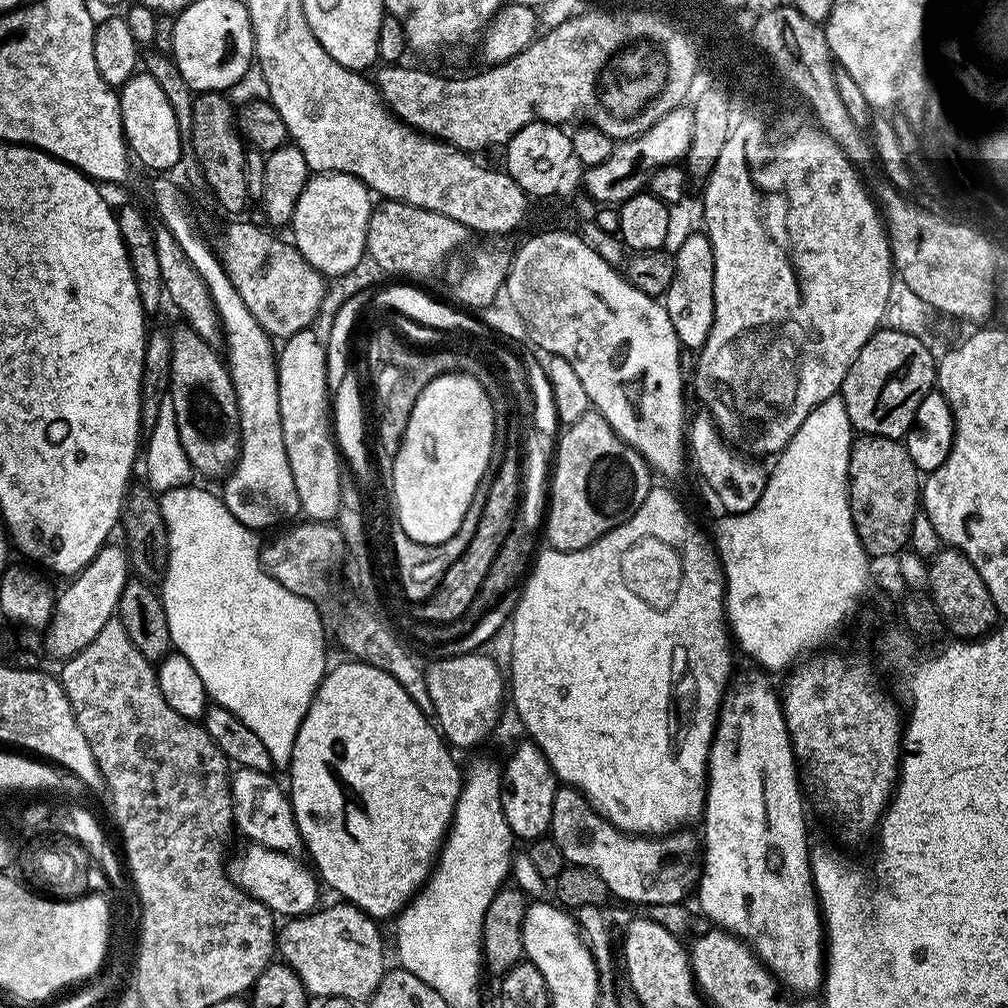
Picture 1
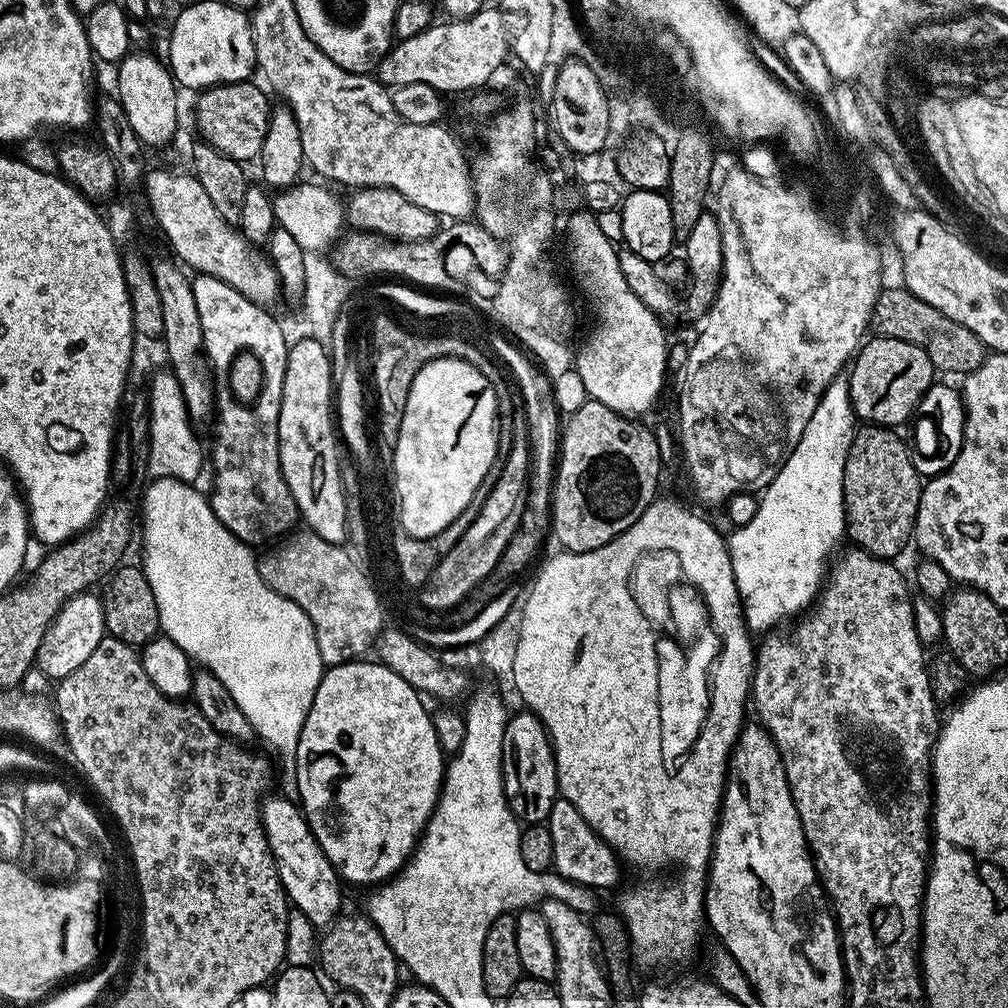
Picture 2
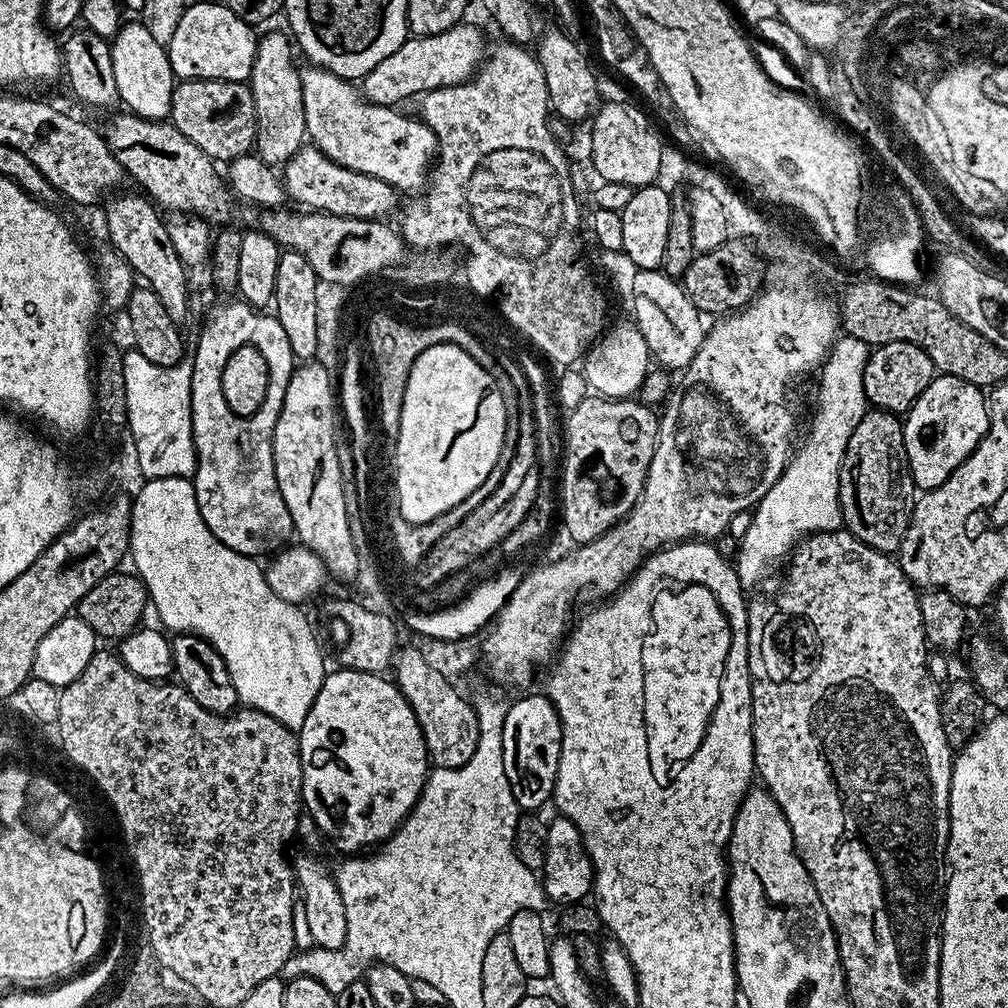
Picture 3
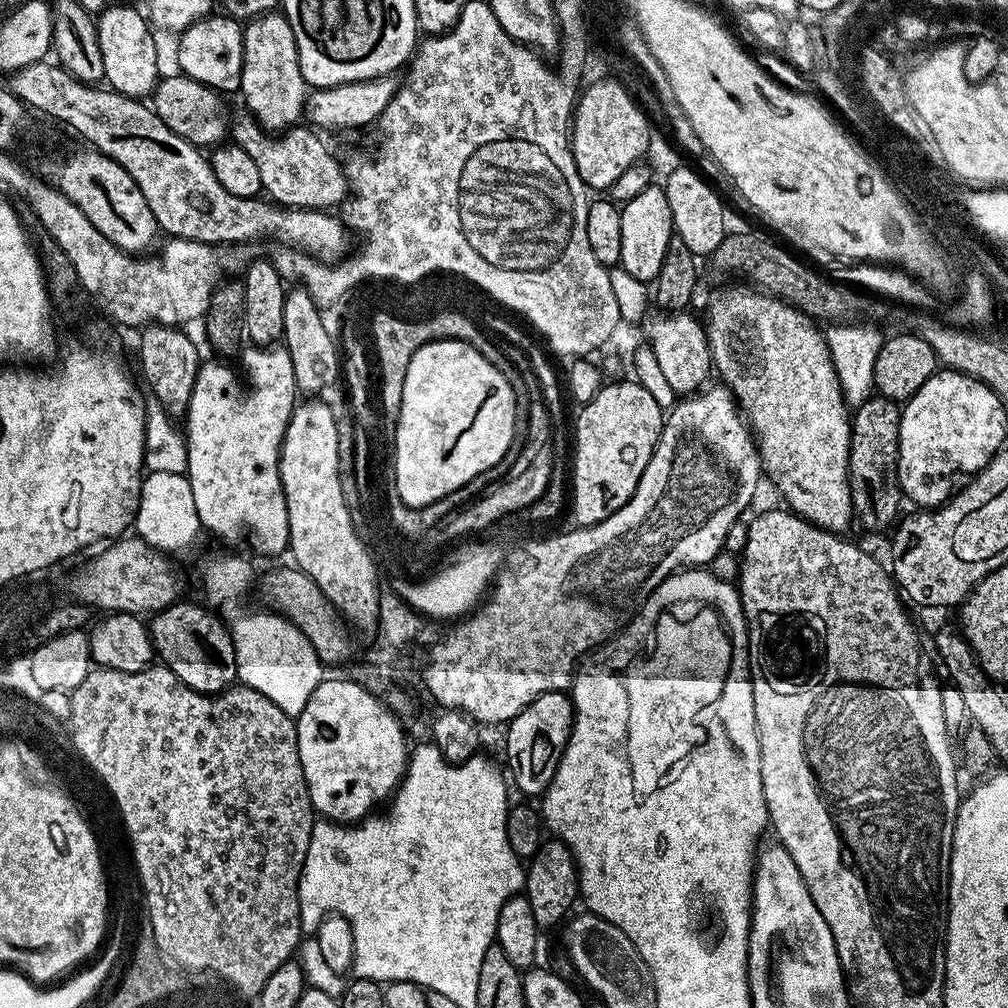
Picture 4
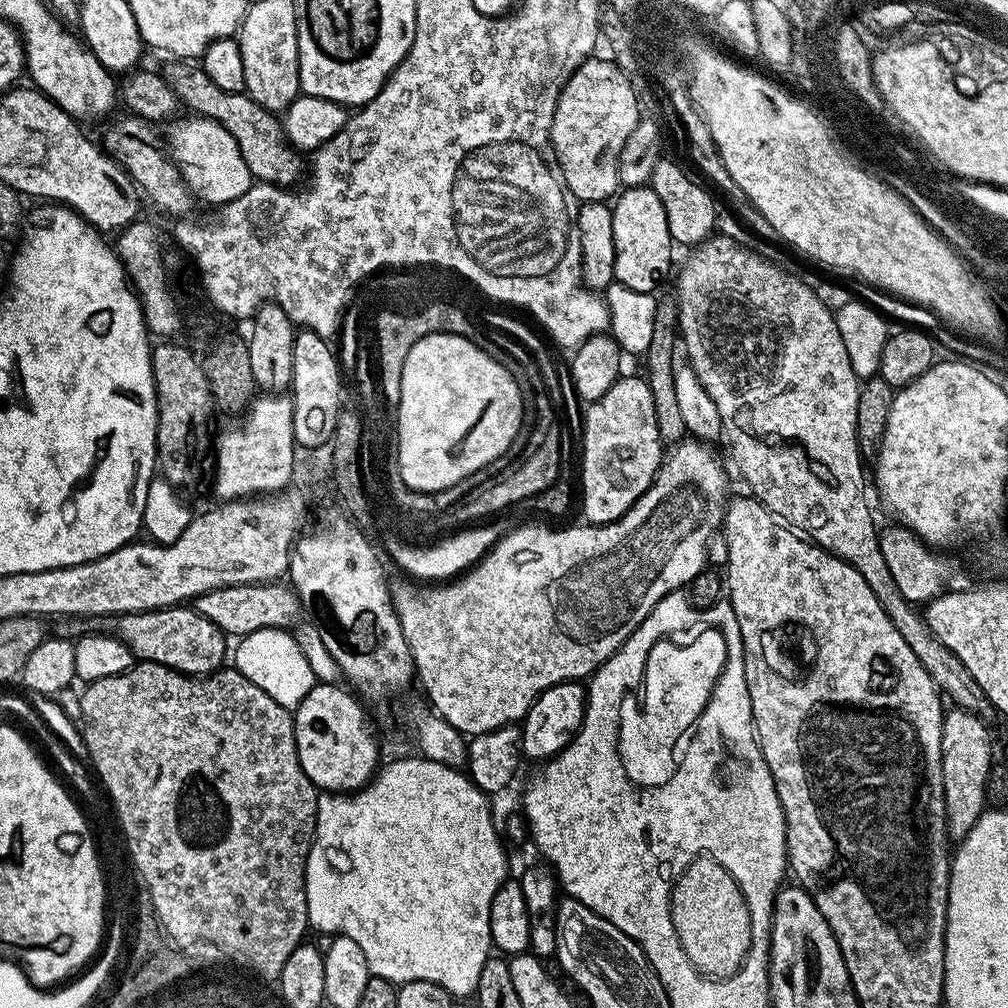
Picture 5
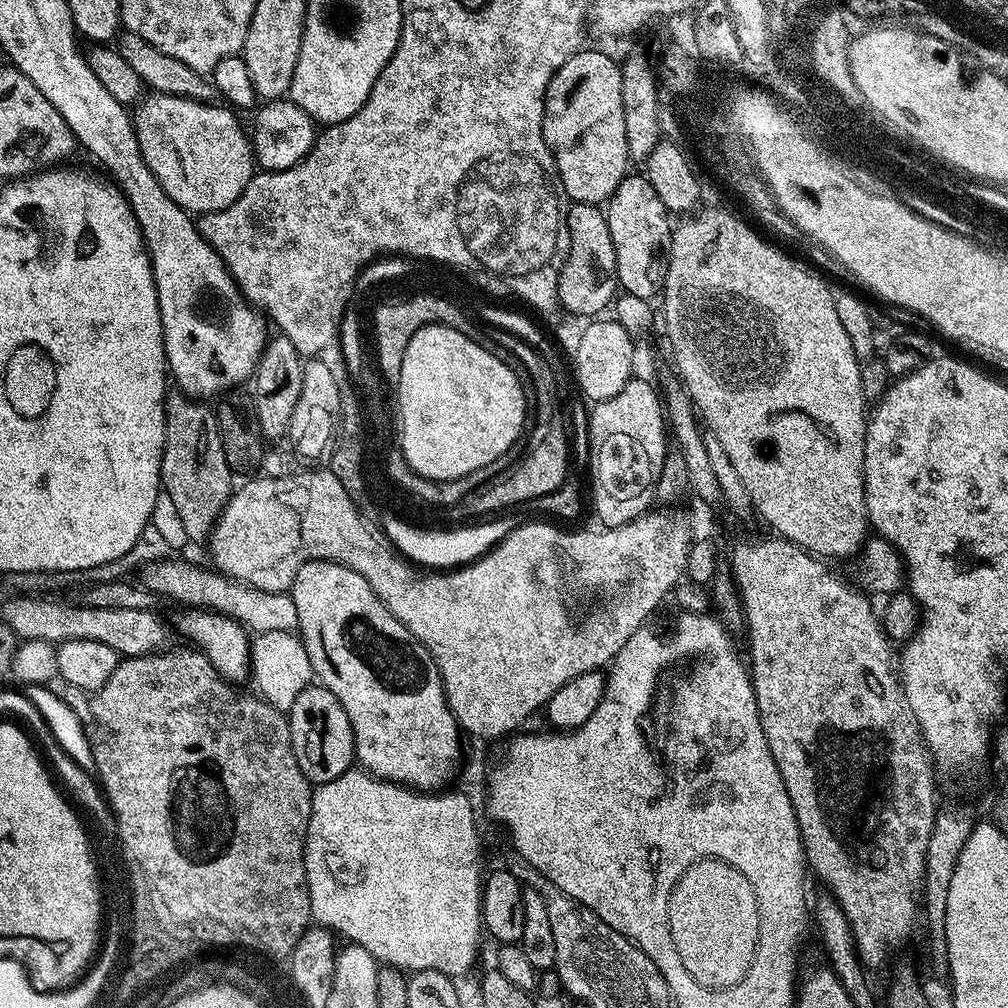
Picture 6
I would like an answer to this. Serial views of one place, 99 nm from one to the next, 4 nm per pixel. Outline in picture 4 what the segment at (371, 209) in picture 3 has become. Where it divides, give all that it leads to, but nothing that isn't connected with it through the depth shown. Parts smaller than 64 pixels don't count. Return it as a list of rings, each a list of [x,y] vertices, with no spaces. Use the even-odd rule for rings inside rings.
[[[244,110],[241,113],[241,116],[233,115],[230,120],[231,143],[254,158],[260,187],[265,193],[269,192],[267,195],[275,203],[286,208],[332,210],[348,199],[350,189],[345,169],[324,145],[319,131],[308,126],[293,126],[283,134],[269,134],[260,127],[251,112]]]

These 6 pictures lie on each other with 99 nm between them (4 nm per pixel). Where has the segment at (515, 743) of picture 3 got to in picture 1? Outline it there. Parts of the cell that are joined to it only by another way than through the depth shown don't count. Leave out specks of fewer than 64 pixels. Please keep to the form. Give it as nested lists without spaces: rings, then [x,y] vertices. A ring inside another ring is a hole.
[[[531,742],[520,744],[502,764],[500,797],[506,822],[517,841],[531,842],[549,835],[552,827],[554,794],[558,787],[556,775],[552,773],[550,762],[540,747]]]

